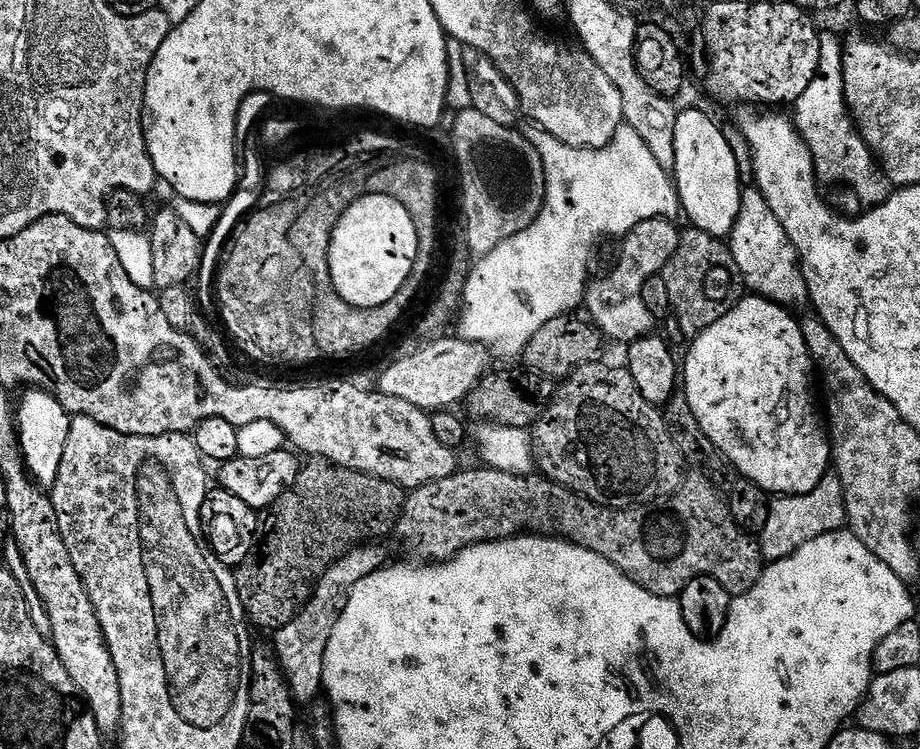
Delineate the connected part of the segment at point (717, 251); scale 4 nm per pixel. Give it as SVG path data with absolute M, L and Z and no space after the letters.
M691 226L685 227L681 231L680 245L674 258L670 258L670 262L666 262L662 273L663 280L664 292L668 295L669 302L672 303L672 312L676 315L677 322L680 323L680 332L682 335L688 336L687 338L695 338L710 326L714 326L714 322L718 322L718 318L722 318L730 310L734 310L734 306L746 295L746 285L732 257L731 247L723 239Z

